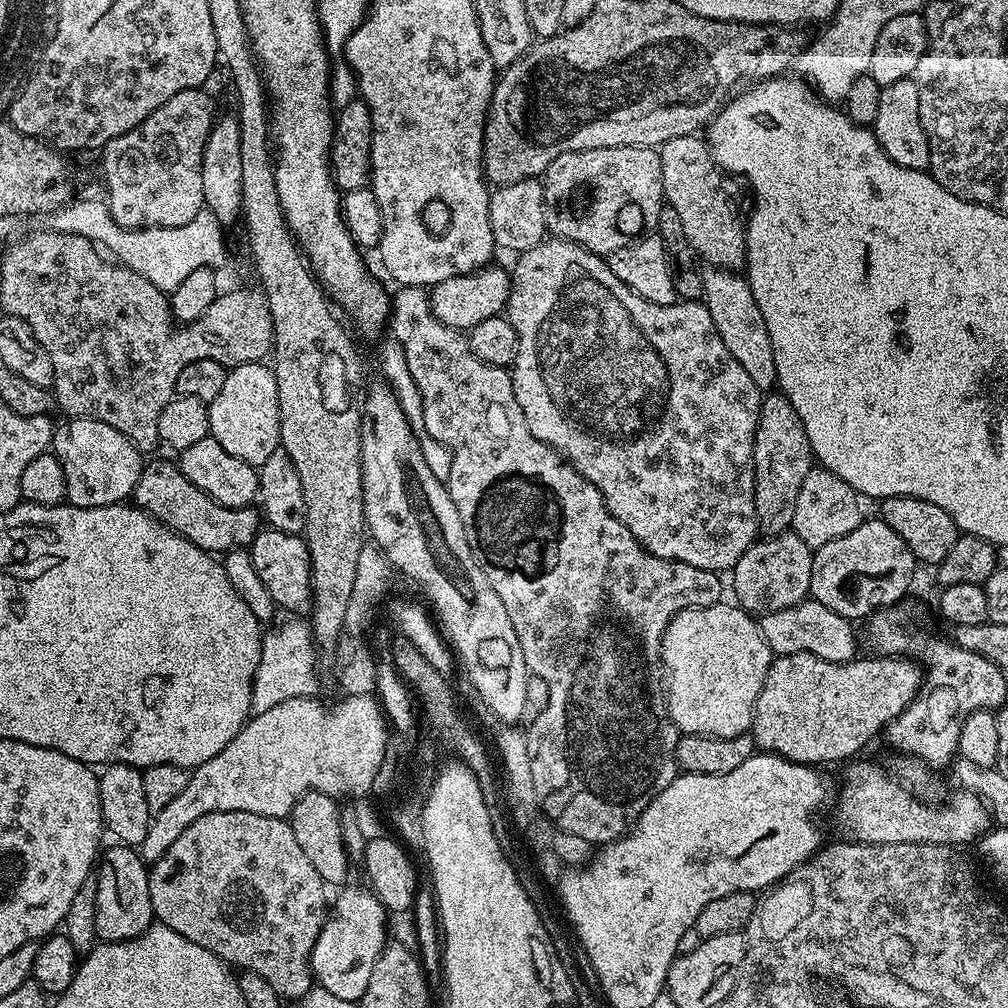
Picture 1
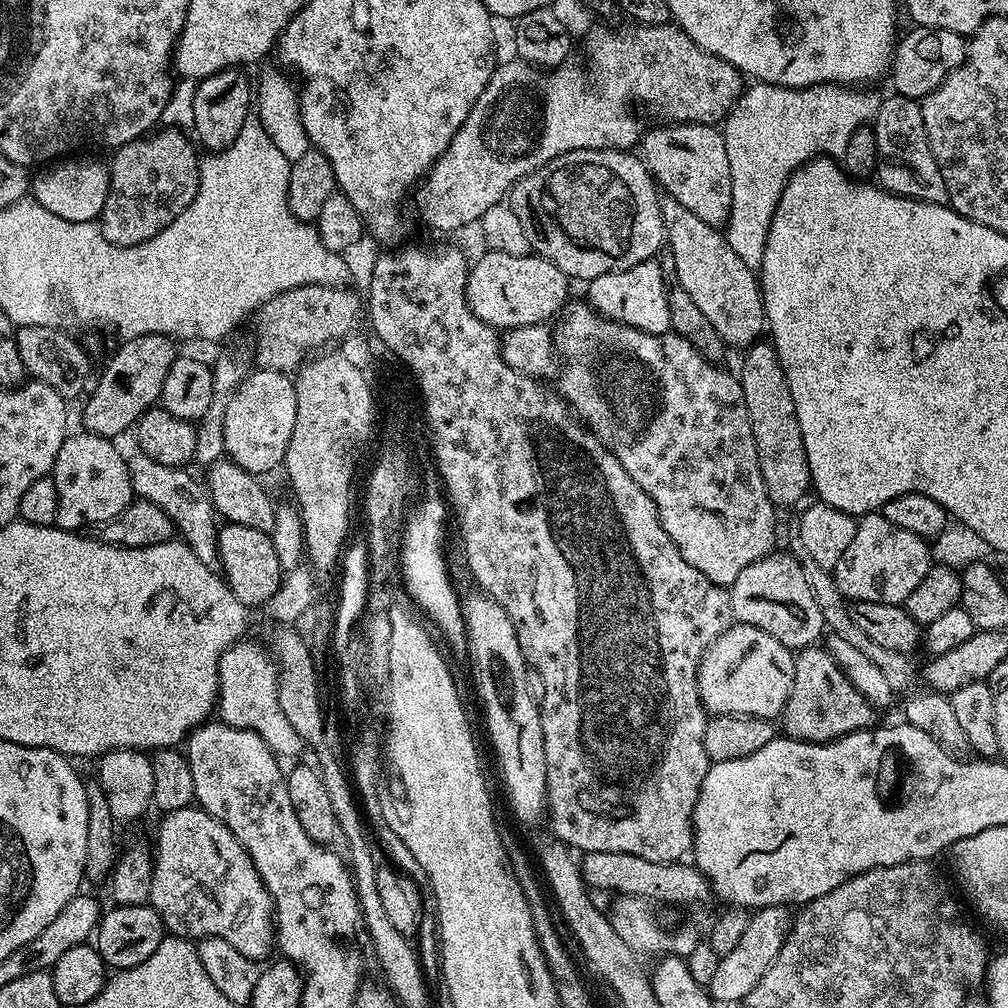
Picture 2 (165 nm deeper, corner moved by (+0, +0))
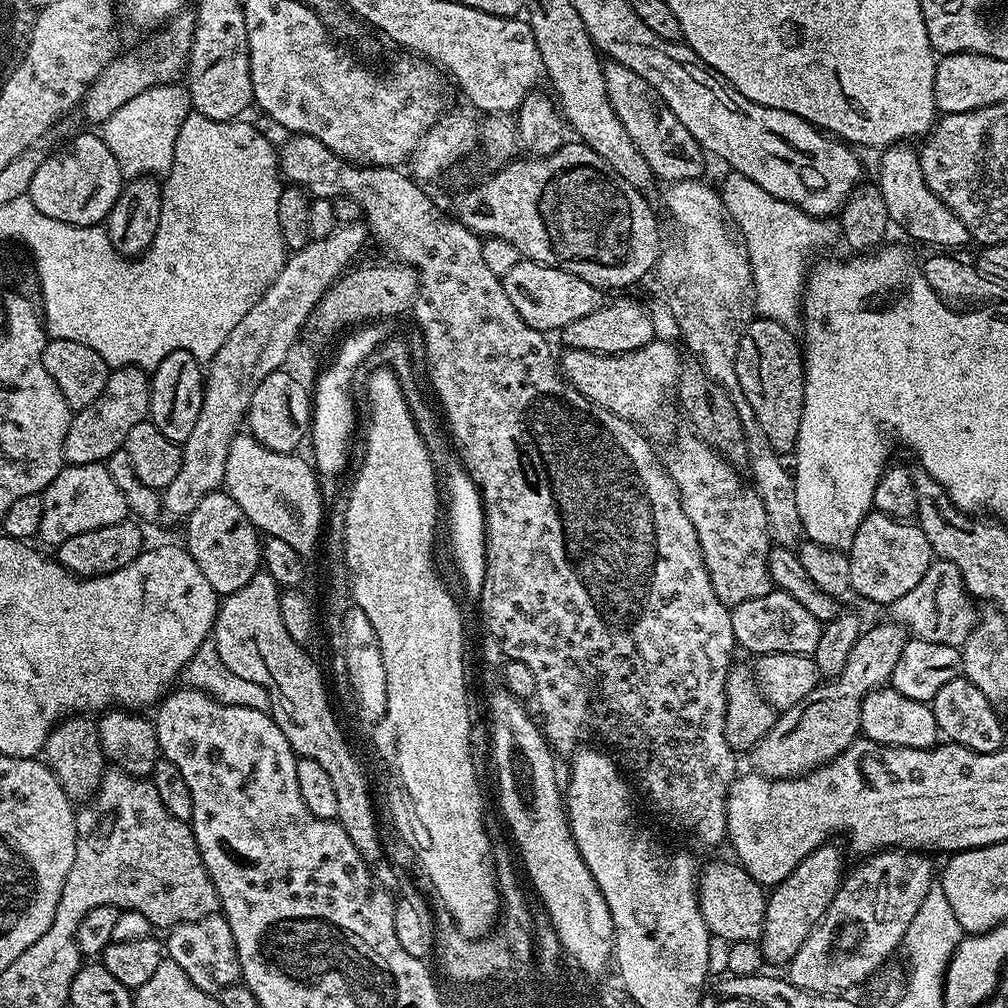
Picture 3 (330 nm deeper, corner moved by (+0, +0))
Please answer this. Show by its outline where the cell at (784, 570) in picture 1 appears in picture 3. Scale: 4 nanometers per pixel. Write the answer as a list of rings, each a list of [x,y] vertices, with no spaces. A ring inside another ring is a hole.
[[[773,590],[760,598],[750,598],[731,609],[731,613],[736,643],[741,649],[745,648],[748,652],[756,652],[755,654],[760,656],[769,656],[771,652],[789,652],[790,654],[807,656],[815,653],[818,646],[818,638],[822,627],[821,621],[816,620],[814,614],[810,614],[810,610],[806,610],[806,606],[802,606],[802,602],[798,602],[785,592]]]

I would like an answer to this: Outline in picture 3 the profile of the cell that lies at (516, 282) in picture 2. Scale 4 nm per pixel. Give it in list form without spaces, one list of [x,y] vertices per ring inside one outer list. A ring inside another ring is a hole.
[[[523,258],[502,278],[506,298],[510,298],[510,306],[532,328],[545,334],[555,333],[565,328],[570,322],[584,318],[602,303],[601,289],[590,282],[570,274],[566,270],[551,268],[545,264],[536,264],[533,260]]]

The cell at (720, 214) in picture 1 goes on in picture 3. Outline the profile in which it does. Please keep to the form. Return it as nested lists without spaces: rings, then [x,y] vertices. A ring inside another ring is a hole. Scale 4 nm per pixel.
[[[605,63],[604,77],[606,90],[610,98],[610,106],[614,106],[614,114],[618,114],[618,122],[626,126],[626,134],[630,134],[630,142],[638,146],[638,154],[646,158],[653,177],[673,180],[698,180],[705,174],[704,159],[706,153],[695,138],[674,118],[674,110],[646,82],[646,78],[638,78],[634,70],[626,70],[621,64]]]

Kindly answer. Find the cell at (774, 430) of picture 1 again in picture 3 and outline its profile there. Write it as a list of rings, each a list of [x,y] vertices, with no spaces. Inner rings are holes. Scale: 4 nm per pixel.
[[[756,318],[736,347],[736,369],[742,394],[746,394],[746,402],[750,402],[750,407],[754,409],[758,426],[762,426],[770,446],[781,454],[791,453],[796,447],[804,401],[802,344],[792,336],[795,335],[778,322]]]

